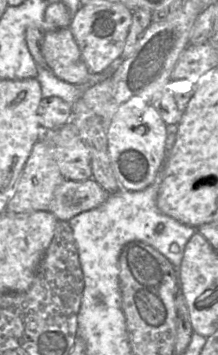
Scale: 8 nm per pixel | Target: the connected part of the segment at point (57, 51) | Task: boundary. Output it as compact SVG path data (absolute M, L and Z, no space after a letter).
M70 28L44 32L43 56L50 71L71 85L85 85L92 73Z

